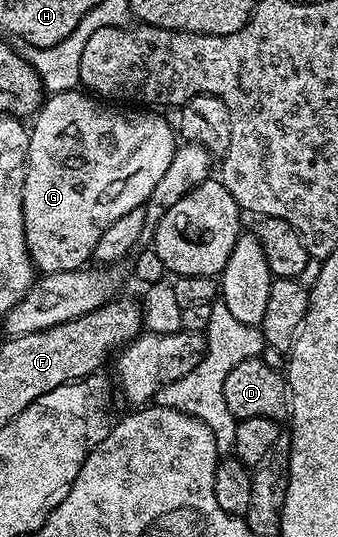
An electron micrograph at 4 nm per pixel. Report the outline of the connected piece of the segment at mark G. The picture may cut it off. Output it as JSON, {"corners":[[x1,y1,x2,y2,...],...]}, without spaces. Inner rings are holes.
{"corners":[[75,88,73,90,65,90,59,94,50,94,49,97,43,101,36,117,33,119,34,126,30,130,30,147,28,148,28,156,26,157,26,179,24,180,24,188,22,189,22,207,24,208,24,236,26,237,26,247,30,253,30,261,34,263,35,267,42,274,55,274,56,272,64,272,65,270,81,270,87,265,86,261,91,261,94,258,94,249,96,244,100,244,100,236,104,236,104,231,108,229,112,224,116,224,116,220,120,220,120,216,124,216,127,212,142,208,148,198,150,197,153,188,160,181,160,176,163,176,164,172,168,169,168,164,171,164,173,154,176,149,176,141,174,142,174,134,176,138,176,130,173,125,170,126,161,118,158,114,149,114,149,109,146,108,123,108,118,104,107,104,105,101,99,100,97,97,91,96,89,93,83,92,81,89]]}

